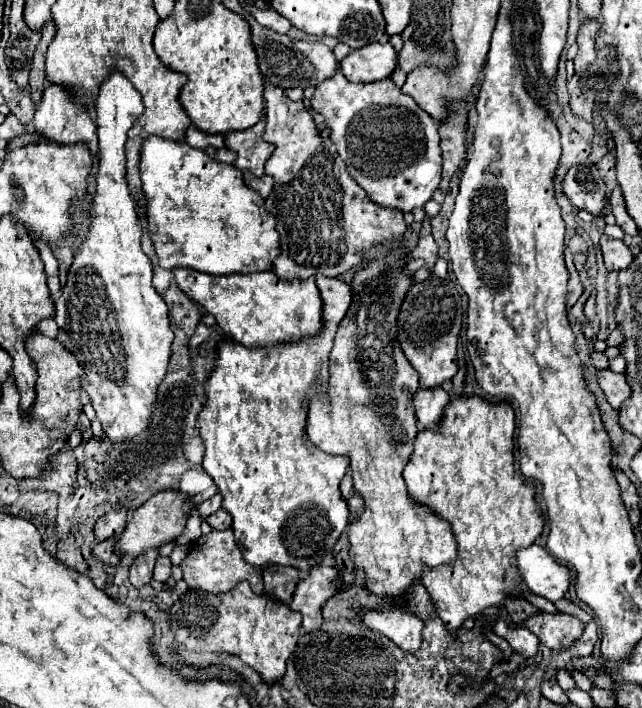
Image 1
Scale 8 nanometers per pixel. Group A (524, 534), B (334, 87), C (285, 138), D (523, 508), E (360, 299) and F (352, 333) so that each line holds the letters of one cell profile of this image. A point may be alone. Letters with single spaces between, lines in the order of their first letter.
A D
B
C
E F

